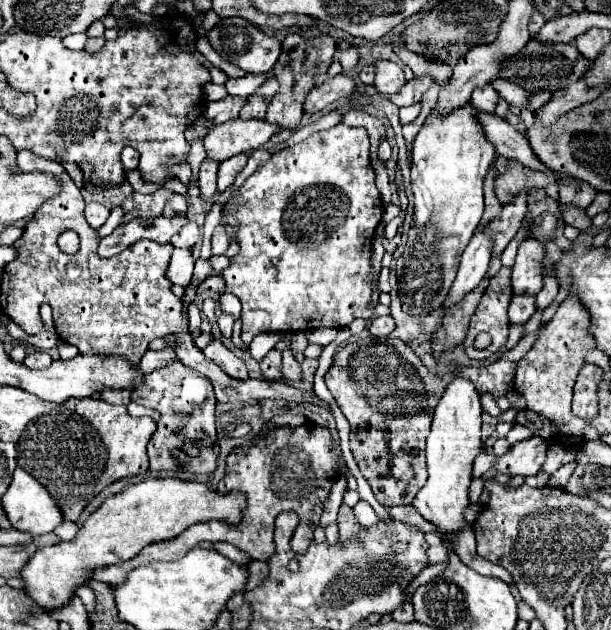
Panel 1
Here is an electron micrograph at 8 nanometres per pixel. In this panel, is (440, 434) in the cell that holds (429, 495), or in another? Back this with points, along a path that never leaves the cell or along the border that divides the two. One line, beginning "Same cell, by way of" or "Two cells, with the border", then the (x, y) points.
Same cell, by way of (449, 453)

